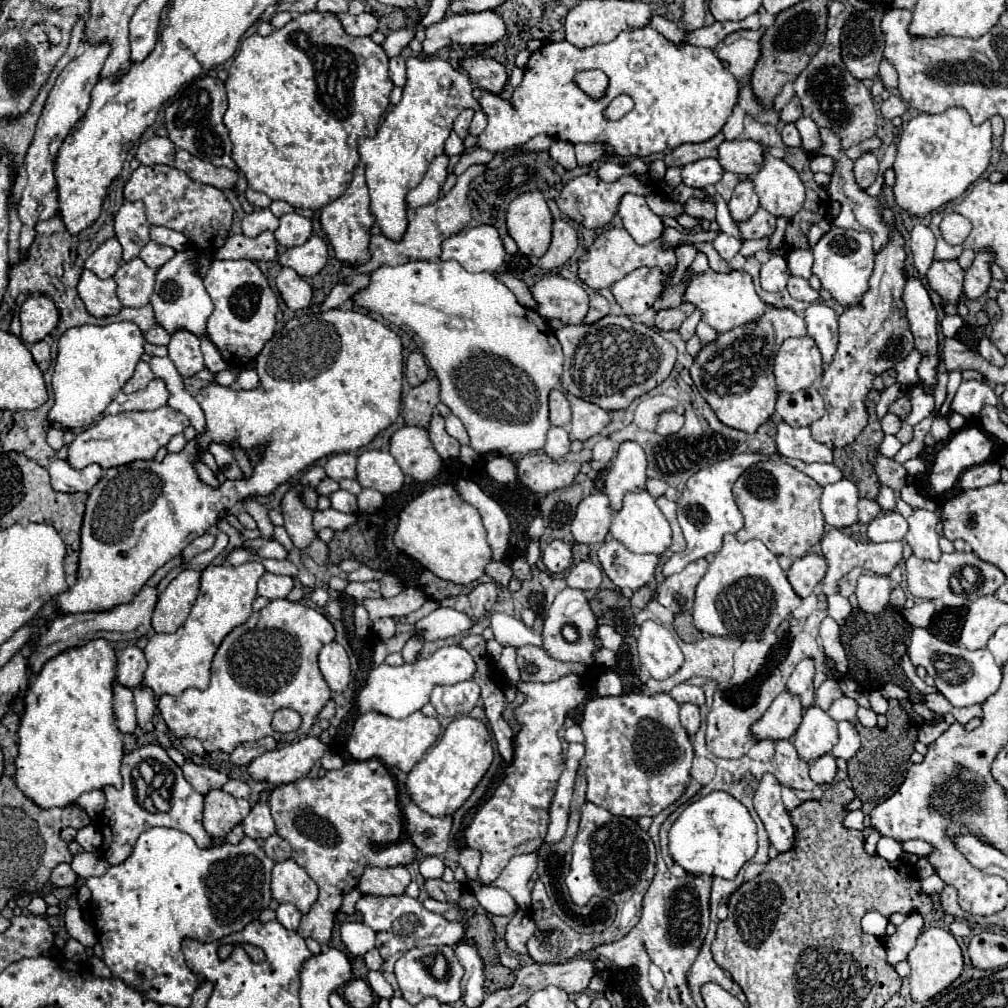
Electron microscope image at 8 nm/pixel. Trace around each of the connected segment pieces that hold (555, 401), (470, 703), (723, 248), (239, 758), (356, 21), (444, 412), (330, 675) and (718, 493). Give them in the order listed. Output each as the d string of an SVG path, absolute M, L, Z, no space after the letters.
M560 390L550 392L550 422L552 426L568 426L572 420L570 414L570 404Z
M472 680L458 682L452 686L434 686L430 702L438 710L440 716L456 718L470 714L472 708L480 700L480 686Z
M718 232L718 236L714 238L712 246L716 248L716 252L718 252L724 260L732 260L732 258L738 254L738 250L740 250L740 240L738 240L738 238L732 238L732 236L724 234L724 232Z
M266 736L258 742L244 742L240 746L236 746L236 750L230 754L230 762L236 764L236 766L242 766L242 764L248 764L250 760L258 758L260 754L268 752L268 750L274 750L276 746L276 740L274 736Z
M364 12L364 14L358 14L358 16L338 14L338 18L340 18L344 30L352 36L370 36L378 28L378 20L370 12Z
M440 402L440 404L438 404L438 412L440 412L440 416L446 420L446 432L448 432L450 436L454 436L462 446L468 444L468 434L466 434L466 430L464 430L464 424L452 414L452 410Z
M338 642L326 644L318 654L318 666L334 692L344 692L350 682L350 660Z
M744 452L744 454L734 454L718 464L712 464L708 468L704 468L702 472L696 472L688 482L686 488L682 492L682 498L678 500L678 522L682 526L684 538L686 538L686 550L678 552L678 556L670 556L664 566L662 566L662 574L670 576L680 572L686 564L704 558L708 554L714 554L722 548L722 538L726 534L736 534L742 526L744 526L744 518L734 502L734 494L732 494L732 486L738 480L738 476L750 468L752 464L764 460L768 456L760 454L760 452Z

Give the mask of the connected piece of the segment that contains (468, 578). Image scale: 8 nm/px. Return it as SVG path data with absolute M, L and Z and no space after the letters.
M440 484L422 492L402 512L396 526L394 546L416 558L424 568L438 578L452 580L456 584L470 584L484 574L486 564L492 560L490 546L486 542L486 530L480 512L466 504L452 484Z

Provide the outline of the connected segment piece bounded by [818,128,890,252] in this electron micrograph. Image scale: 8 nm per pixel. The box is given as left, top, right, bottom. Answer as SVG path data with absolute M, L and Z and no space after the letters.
M826 128L820 130L820 136L822 136L822 150L820 150L818 154L834 156L834 158L836 158L836 170L834 170L834 174L832 174L830 194L832 194L832 200L842 202L842 210L840 210L838 218L836 218L832 224L838 226L838 228L852 228L852 230L868 232L868 234L872 236L872 240L874 240L874 252L880 252L880 248L888 242L888 232L890 232L890 228L882 222L882 212L880 212L880 202L878 202L878 198L868 196L862 188L856 186L856 182L854 182L854 172L852 172L854 162L844 156L844 152L842 152L842 148L840 148L840 138L838 138L834 132L826 130Z

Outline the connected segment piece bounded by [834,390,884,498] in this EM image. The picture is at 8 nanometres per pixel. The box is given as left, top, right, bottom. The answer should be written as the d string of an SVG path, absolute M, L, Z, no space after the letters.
M872 390L866 398L866 406L870 408L870 422L860 432L860 436L850 446L834 450L834 466L838 466L844 472L844 478L852 480L858 486L860 498L876 498L880 490L880 482L874 472L878 446L884 438L880 420L876 418L878 398L880 398L878 390Z

